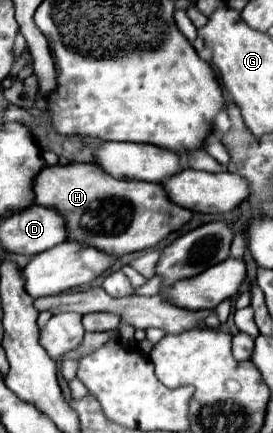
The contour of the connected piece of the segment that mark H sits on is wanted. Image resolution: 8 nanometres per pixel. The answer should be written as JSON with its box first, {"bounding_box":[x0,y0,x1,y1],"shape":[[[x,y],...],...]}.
{"bounding_box":[35,163,193,257],"shape":[[[69,163],[45,167],[35,177],[35,203],[57,207],[67,217],[69,241],[85,243],[117,257],[155,247],[169,233],[179,231],[193,211],[175,205],[161,183],[125,181],[105,175],[95,163]]]}

